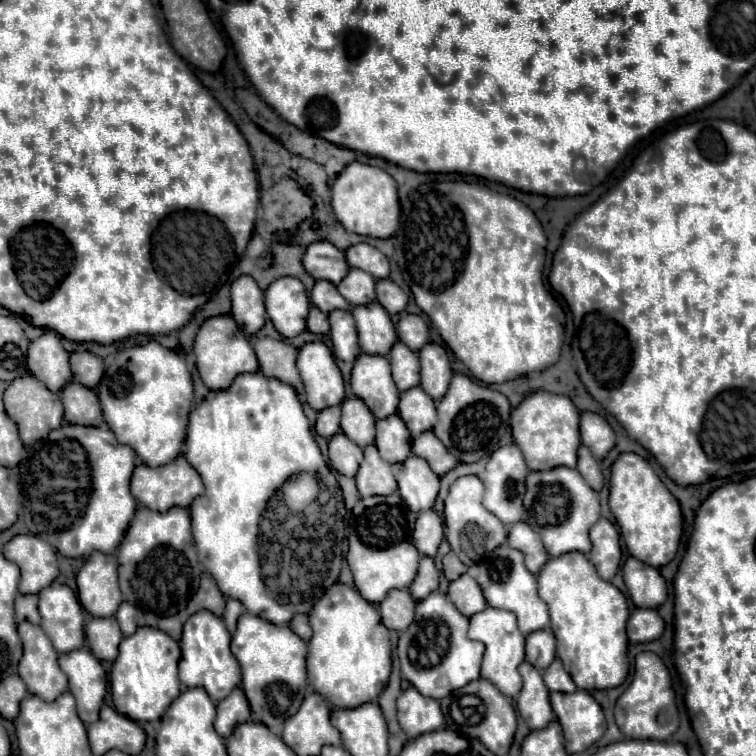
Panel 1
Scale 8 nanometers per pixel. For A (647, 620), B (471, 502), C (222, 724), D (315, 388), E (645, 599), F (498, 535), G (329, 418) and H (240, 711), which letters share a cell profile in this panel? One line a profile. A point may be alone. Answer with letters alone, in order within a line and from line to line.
A
B F
C H
D
E
G

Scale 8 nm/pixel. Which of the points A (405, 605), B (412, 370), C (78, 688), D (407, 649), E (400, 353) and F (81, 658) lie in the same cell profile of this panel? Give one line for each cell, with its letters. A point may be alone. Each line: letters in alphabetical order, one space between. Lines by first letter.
A
B E
C F
D

